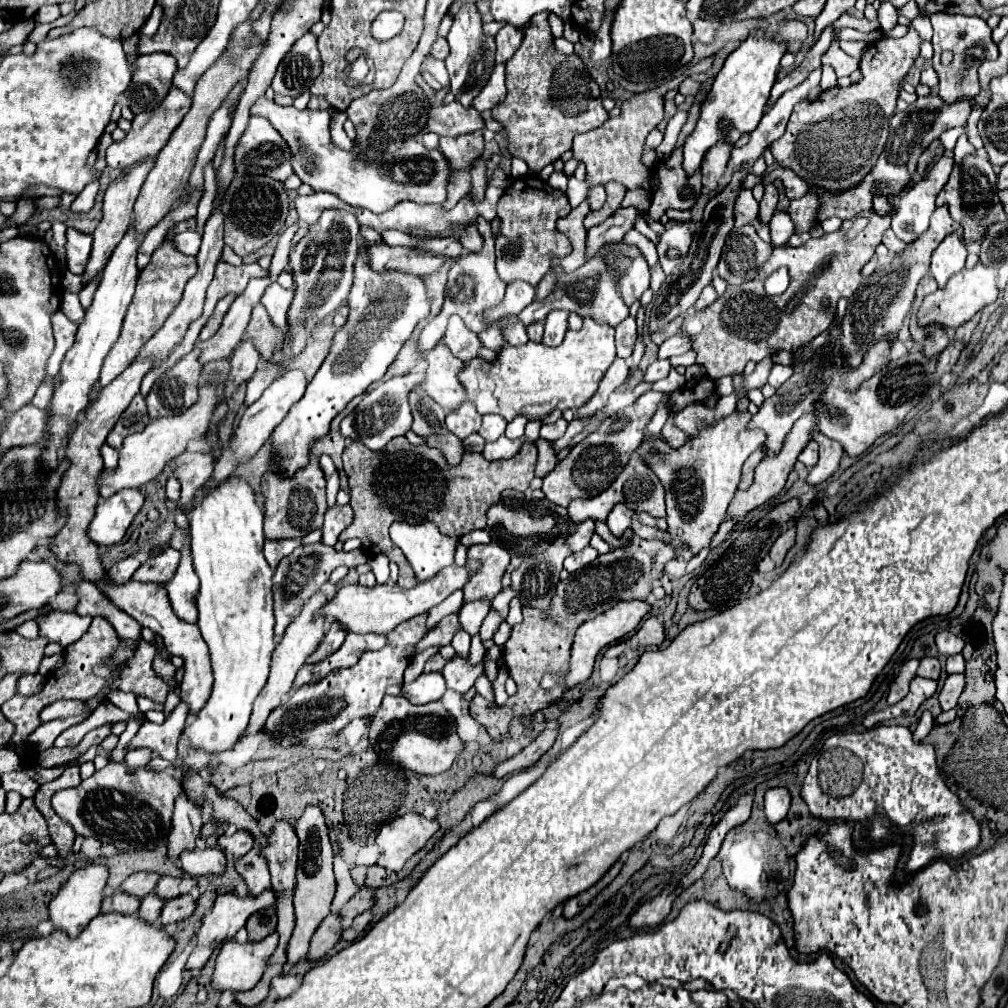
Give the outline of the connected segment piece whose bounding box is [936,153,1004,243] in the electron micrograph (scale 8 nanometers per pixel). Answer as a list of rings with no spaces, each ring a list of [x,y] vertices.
[[[968,155],[964,157],[962,163],[954,163],[954,169],[950,173],[948,183],[940,191],[936,198],[936,206],[948,205],[952,219],[956,219],[964,227],[964,241],[976,241],[984,239],[984,233],[988,225],[992,225],[998,217],[1002,215],[1002,203],[998,199],[998,189],[996,189],[996,173],[990,165],[990,161],[984,155]]]

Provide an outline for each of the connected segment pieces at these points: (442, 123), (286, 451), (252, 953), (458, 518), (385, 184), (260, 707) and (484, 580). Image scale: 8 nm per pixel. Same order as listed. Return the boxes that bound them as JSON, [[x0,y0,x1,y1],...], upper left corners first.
[[422,101,484,137],[270,251,430,477],[212,933,278,991],[340,437,538,587],[250,95,450,213],[244,591,326,735],[464,543,510,601]]

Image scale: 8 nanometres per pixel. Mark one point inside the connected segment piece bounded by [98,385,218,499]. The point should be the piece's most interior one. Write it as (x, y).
(143, 455)

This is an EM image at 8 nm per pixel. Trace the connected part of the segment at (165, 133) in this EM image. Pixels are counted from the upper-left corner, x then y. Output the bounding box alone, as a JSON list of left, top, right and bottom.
[106,89,192,169]

